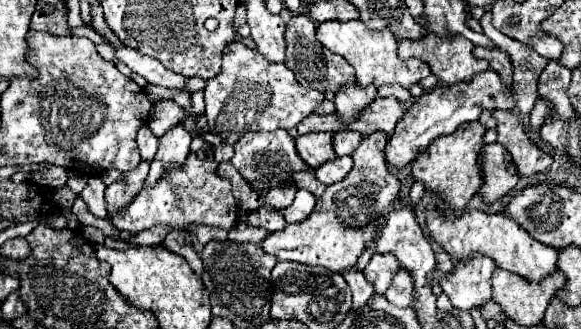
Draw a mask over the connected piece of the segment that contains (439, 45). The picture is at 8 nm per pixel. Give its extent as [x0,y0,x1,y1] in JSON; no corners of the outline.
[398,28,488,84]

